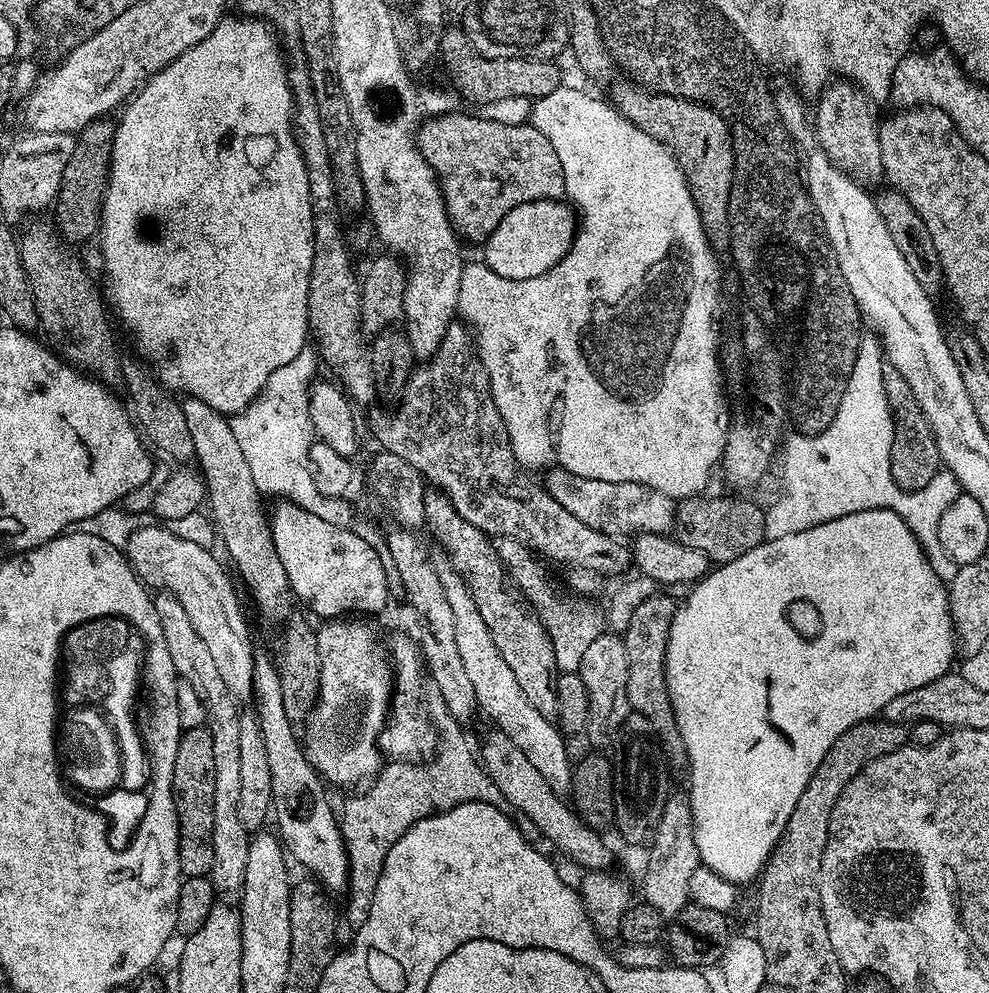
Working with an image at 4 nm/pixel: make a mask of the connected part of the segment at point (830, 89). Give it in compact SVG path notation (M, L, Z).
M836 78L821 91L815 104L816 143L834 162L834 166L841 168L850 179L861 186L873 186L872 184L878 183L879 180L883 181L885 174L880 130L868 97L855 84L843 78Z

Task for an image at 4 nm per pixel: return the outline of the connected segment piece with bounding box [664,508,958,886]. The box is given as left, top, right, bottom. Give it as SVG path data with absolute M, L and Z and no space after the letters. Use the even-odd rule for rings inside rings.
M889 508L862 510L834 518L830 522L822 522L798 534L786 534L786 538L765 539L754 550L742 554L742 558L734 558L729 564L713 567L707 576L697 580L687 592L688 597L679 601L672 618L664 669L670 702L676 711L678 730L682 730L682 742L688 755L686 793L692 811L690 839L694 851L700 855L703 867L714 870L714 874L722 874L722 878L734 885L743 886L747 880L755 881L764 871L764 865L780 842L780 835L786 830L786 822L790 822L790 814L794 814L794 806L798 806L798 798L802 798L802 790L806 790L806 782L814 778L818 762L826 758L826 750L830 750L830 746L834 746L834 742L838 742L838 738L855 724L883 713L886 705L894 698L918 686L926 686L926 682L934 682L949 671L953 667L952 659L958 656L956 631L952 629L945 581L934 574L928 556L914 538L910 526L906 526L906 522ZM801 602L805 605L813 604L820 615L820 633L813 638L812 644L807 644L788 621L788 607Z

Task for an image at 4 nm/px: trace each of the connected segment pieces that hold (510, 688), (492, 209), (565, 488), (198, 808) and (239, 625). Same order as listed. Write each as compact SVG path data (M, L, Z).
M451 566L441 567L439 573L442 586L446 590L446 599L454 610L454 638L458 641L462 663L466 665L466 675L474 685L479 709L496 723L493 725L499 731L505 732L510 742L514 742L514 746L518 746L518 750L526 754L526 758L530 758L534 770L538 770L538 774L546 778L555 792L564 788L568 782L568 769L573 761L568 759L559 727L549 717L538 714L538 710L534 710L534 706L530 704L530 698L522 694L522 686L518 686L510 666L506 666L502 654L498 654L498 646L494 646L494 638L486 622L482 622L482 614L478 614L476 603L464 579Z
M468 110L454 111L445 111L445 116L433 120L425 119L415 138L420 153L440 181L448 219L465 241L487 241L514 206L534 200L555 200L565 191L562 162L558 162L550 138L531 122L508 124L487 115L471 116Z
M559 466L553 467L553 469L548 476L548 482L546 481L546 489L559 504L566 506L566 510L570 510L570 514L574 514L574 518L578 518L578 522L586 522L586 526L590 526L602 534L621 538L628 538L631 532L636 532L635 534L668 534L673 531L676 517L675 501L673 497L662 494L658 489L642 486L638 482L602 482L598 478L575 476L567 468Z
M207 727L186 728L180 733L174 761L172 797L178 814L178 862L185 877L208 876L214 866L214 749Z
M166 526L138 528L128 540L128 563L136 575L149 585L160 584L156 586L175 594L190 617L194 630L198 630L202 642L206 642L210 650L207 659L215 663L218 674L222 674L222 682L226 682L226 686L237 697L247 697L252 691L254 678L254 647L252 636L248 633L248 620L240 609L240 600L236 597L231 578L224 573L223 566L203 548L203 543L190 540L187 535L171 532Z

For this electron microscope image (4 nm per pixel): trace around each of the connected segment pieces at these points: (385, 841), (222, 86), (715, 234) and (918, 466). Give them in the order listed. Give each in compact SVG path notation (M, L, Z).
M435 686L427 689L426 707L437 739L434 749L436 761L433 764L420 762L415 766L396 766L400 768L394 769L392 776L381 775L375 783L368 786L373 788L360 790L365 792L350 797L345 802L344 809L339 809L338 812L340 833L344 835L344 845L348 851L348 905L344 912L342 908L342 916L352 923L353 929L360 928L362 922L366 922L366 914L370 914L374 890L384 869L386 854L390 854L390 846L394 846L394 842L398 842L398 838L402 838L406 830L410 830L427 816L449 812L454 806L466 802L486 802L498 810L510 813L518 830L530 843L539 845L544 840L542 830L538 830L538 826L534 826L534 822L530 822L530 818L526 818L522 810L513 808L510 802L506 802L506 794L502 794L502 790L498 790L498 786L494 786L494 782L485 774L477 753L468 745L468 740L460 729L463 728L461 721L455 720L448 713L446 702L442 702L442 694Z
M225 15L205 40L186 50L177 60L171 60L162 71L155 72L119 113L121 116L118 116L112 143L112 163L108 166L108 188L104 191L104 208L100 211L98 229L100 252L104 255L102 288L115 319L120 319L136 339L135 351L147 361L156 379L165 388L185 397L198 398L215 412L225 414L243 412L266 386L274 370L286 366L286 362L305 351L307 344L304 343L310 340L308 291L314 262L314 189L308 185L311 183L306 174L305 157L300 152L294 131L290 68L284 65L284 56L276 45L277 37L265 21L236 16Z
M620 86L612 100L614 107L629 122L645 129L659 144L668 147L684 175L691 176L709 232L717 244L724 243L725 201L731 172L731 149L724 124L696 105L680 104L680 100L656 100L656 96L640 96L640 92L631 92L627 86Z
M887 362L881 364L878 375L888 399L888 408L892 412L892 424L896 428L890 450L890 466L894 474L894 482L898 482L898 486L907 492L913 492L926 486L926 482L930 482L930 478L934 478L934 474L941 471L942 461L938 442L934 438L934 430L930 430L930 422L926 418L922 406L918 406L918 398L914 398L914 390L910 390L906 378L902 378L902 374L898 374L898 370L894 370L892 364Z

